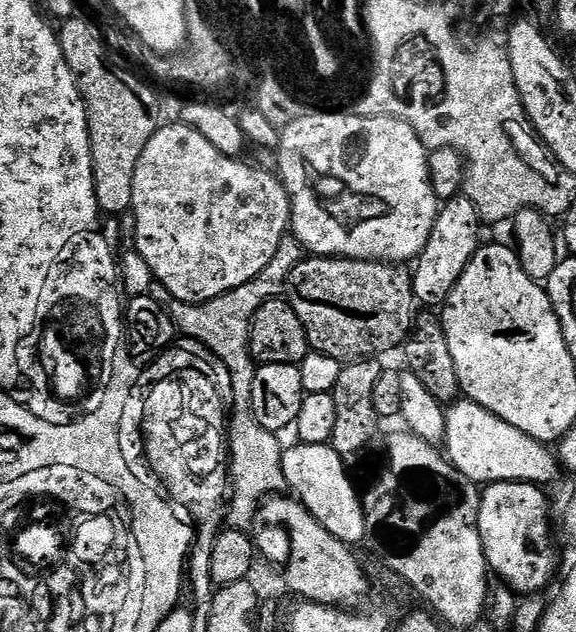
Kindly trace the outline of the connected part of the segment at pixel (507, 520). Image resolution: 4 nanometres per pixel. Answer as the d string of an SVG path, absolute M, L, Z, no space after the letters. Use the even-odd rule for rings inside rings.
M491 482L478 499L478 531L486 564L518 596L541 595L558 570L558 550L550 543L552 514L550 518L550 502L546 493L543 487L533 486L531 482Z

